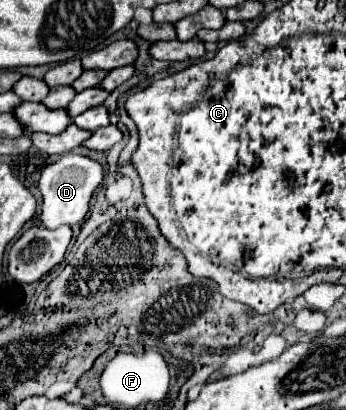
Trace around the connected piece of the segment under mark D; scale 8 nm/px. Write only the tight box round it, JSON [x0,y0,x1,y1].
[38,153,106,229]

